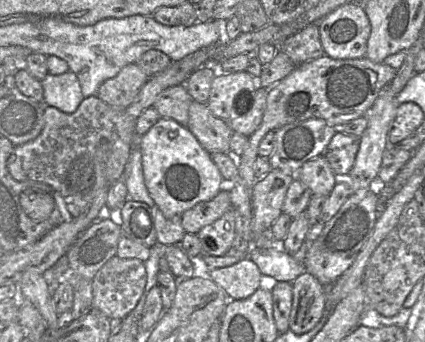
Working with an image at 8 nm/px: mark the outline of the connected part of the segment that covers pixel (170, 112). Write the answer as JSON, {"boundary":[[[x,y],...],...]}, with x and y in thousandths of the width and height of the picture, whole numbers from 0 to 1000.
{"boundary":[[[435,246],[398,254],[381,266],[360,304],[360,313],[384,345],[400,345],[428,365],[445,351],[445,310],[454,289],[442,272]]]}

